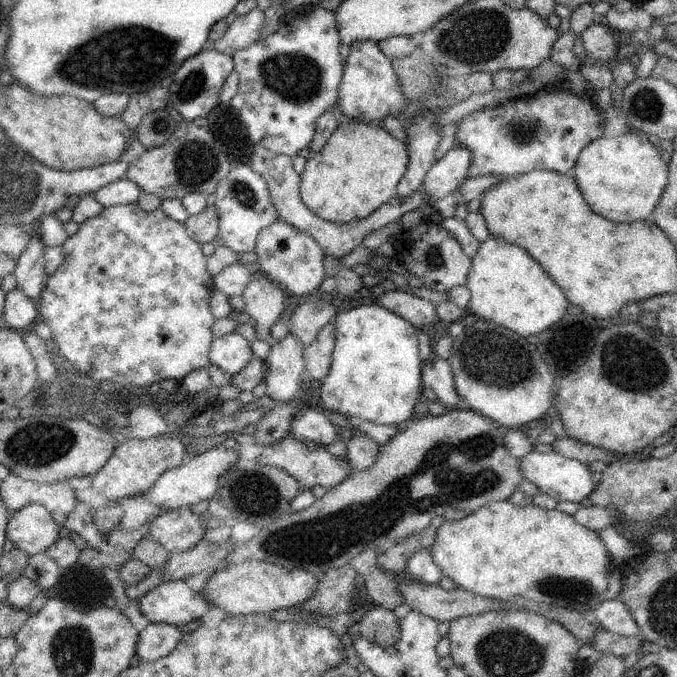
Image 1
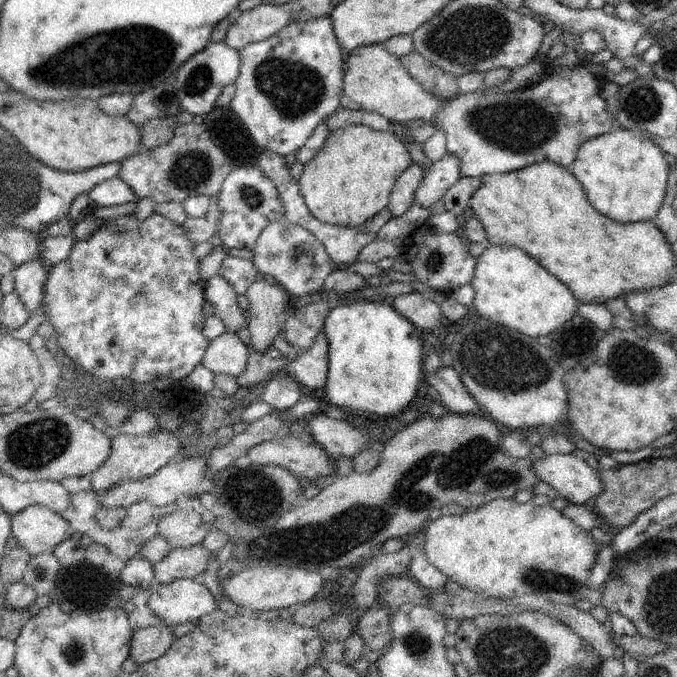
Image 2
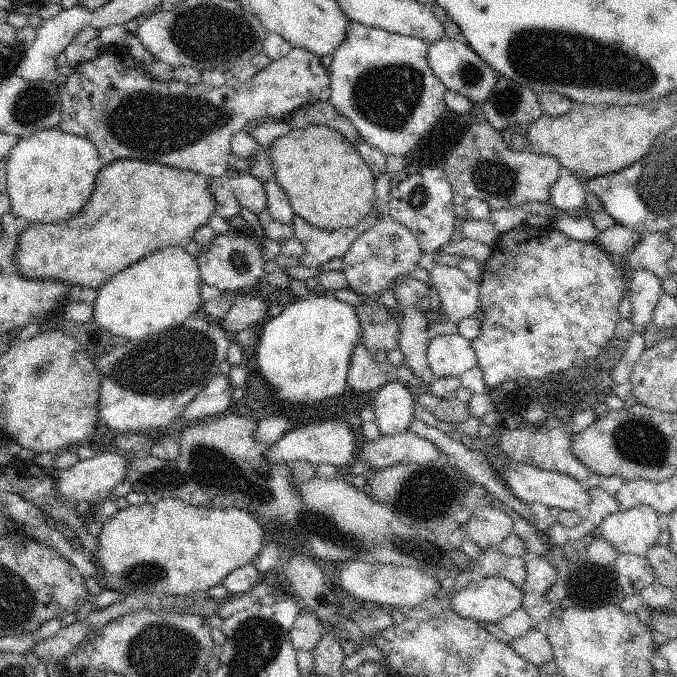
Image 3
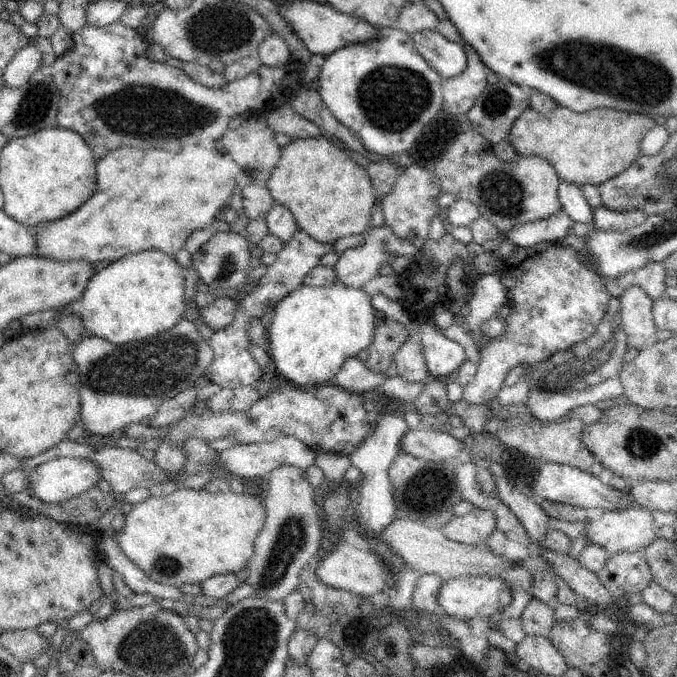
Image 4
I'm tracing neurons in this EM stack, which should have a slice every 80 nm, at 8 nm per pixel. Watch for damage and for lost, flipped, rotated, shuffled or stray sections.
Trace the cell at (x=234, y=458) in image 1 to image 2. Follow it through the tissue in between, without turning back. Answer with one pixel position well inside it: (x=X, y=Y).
(x=188, y=478)

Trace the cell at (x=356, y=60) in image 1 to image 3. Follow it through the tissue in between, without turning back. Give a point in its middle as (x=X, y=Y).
(x=113, y=101)

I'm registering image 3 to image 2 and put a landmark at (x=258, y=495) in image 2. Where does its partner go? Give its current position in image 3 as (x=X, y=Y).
(x=418, y=495)

